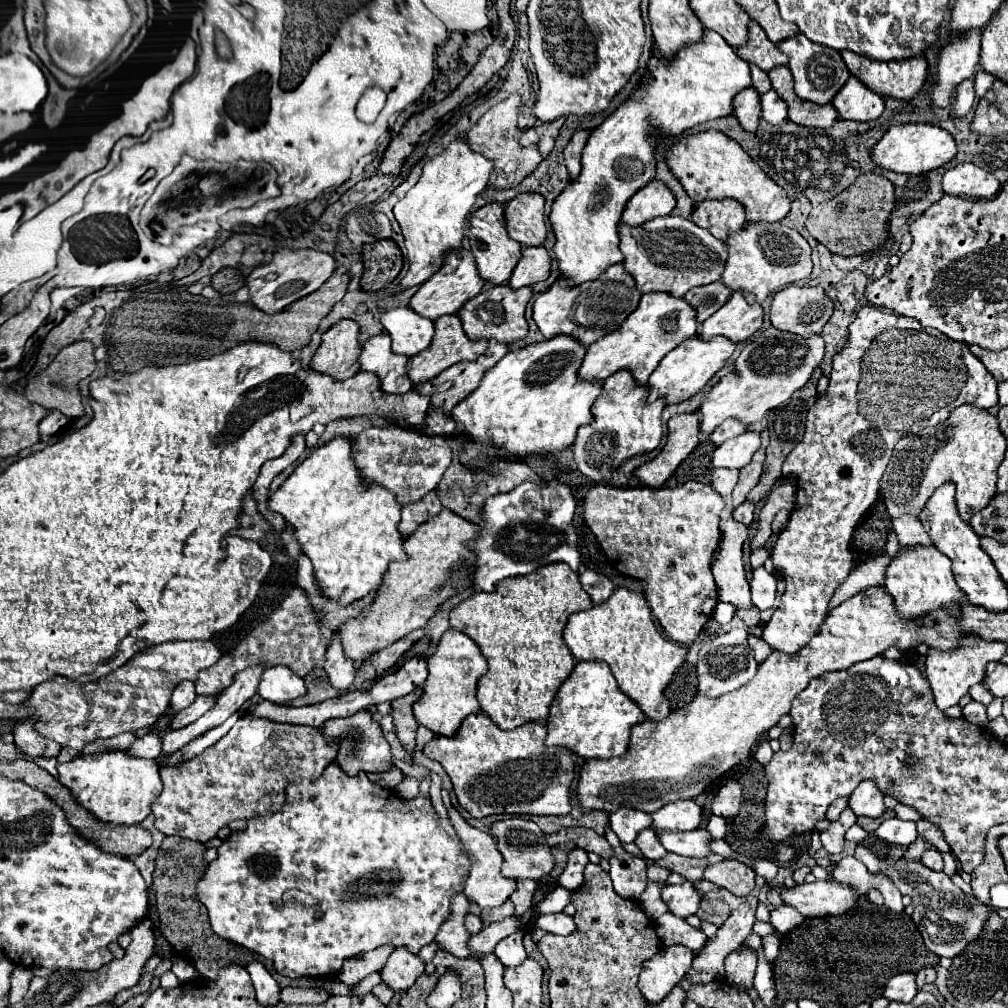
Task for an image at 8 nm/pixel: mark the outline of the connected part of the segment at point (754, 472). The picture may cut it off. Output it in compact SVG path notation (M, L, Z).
M763 431L761 433L761 447L759 447L759 451L753 455L753 461L747 465L747 467L743 467L741 469L741 473L739 473L739 481L737 481L737 485L735 485L735 489L733 489L733 509L737 509L743 501L745 501L745 497L747 497L747 493L755 487L755 483L759 481L759 475L761 475L761 471L763 471L763 461L765 461L765 449L767 449L767 443L769 443L769 435L767 435L767 431Z

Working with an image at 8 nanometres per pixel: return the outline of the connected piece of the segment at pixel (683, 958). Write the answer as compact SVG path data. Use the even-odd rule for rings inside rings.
M685 945L661 947L657 955L643 963L639 973L639 991L645 997L647 1005L661 1003L671 989L683 979L683 975L691 969L693 951Z

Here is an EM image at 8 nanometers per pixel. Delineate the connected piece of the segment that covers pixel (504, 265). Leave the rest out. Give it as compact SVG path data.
M489 203L481 209L477 209L475 213L471 213L469 219L469 241L471 243L471 253L475 257L479 275L495 285L507 283L507 279L511 277L517 261L521 259L521 245L517 241L513 241L505 229L505 221L503 221L503 205L499 203Z

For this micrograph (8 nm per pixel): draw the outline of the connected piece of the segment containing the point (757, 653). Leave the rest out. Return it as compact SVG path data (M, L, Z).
M749 635L749 647L753 649L753 657L757 663L763 663L771 655L771 647L767 647L767 643L763 643L761 639L753 635Z

